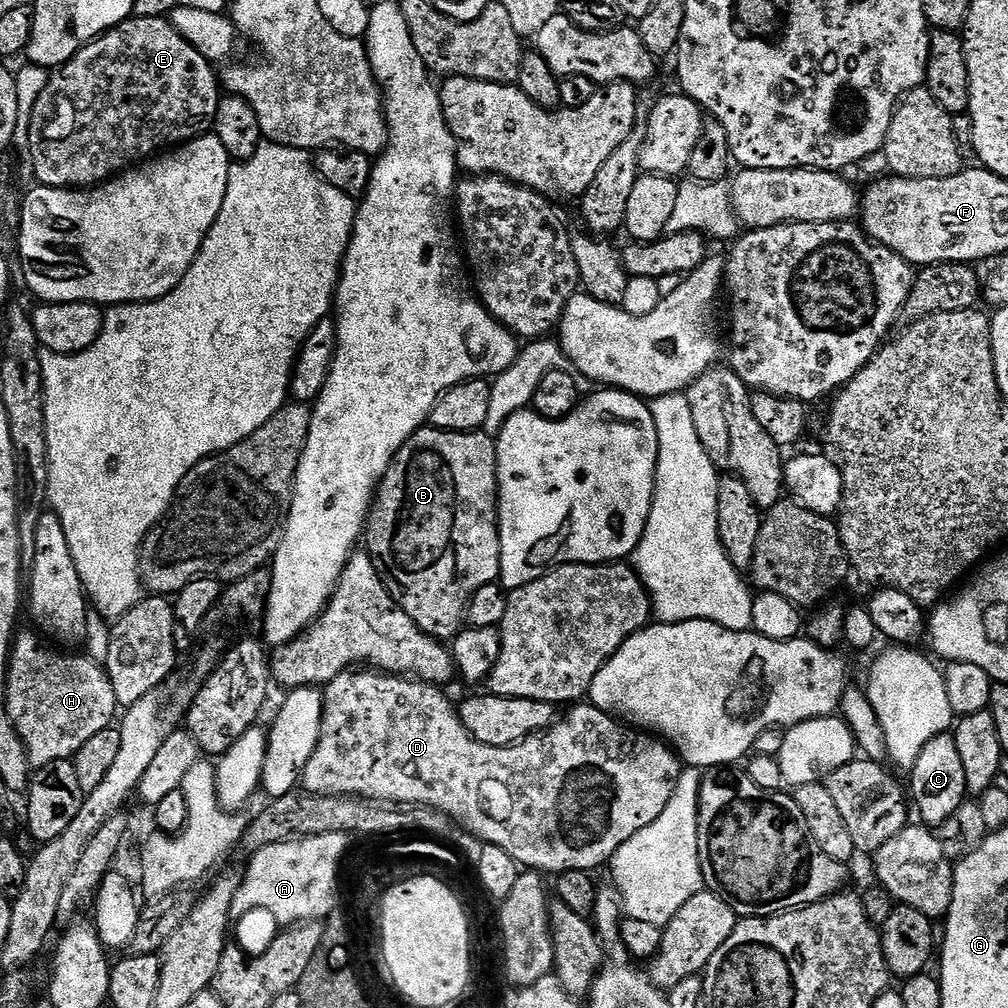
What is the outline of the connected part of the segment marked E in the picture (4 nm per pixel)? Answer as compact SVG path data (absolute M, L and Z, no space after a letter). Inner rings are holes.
M133 15L124 20L110 31L91 40L74 58L70 58L61 68L55 69L48 77L46 90L42 90L42 98L38 98L38 106L34 106L34 114L30 122L30 146L27 155L32 162L32 176L37 185L45 188L78 188L81 190L99 186L105 180L113 179L117 174L149 159L155 157L161 150L171 149L173 146L187 144L190 140L196 140L199 136L209 135L213 131L218 114L218 106L222 99L222 84L215 72L213 61L207 60L178 30L172 25L171 19L159 16L158 18L142 18Z

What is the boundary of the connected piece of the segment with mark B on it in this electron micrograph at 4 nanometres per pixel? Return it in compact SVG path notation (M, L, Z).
M425 426L418 429L412 437L401 446L392 464L380 480L376 489L366 525L366 551L371 556L386 590L396 599L396 607L401 608L422 631L441 642L452 642L466 624L468 604L473 594L482 586L495 584L500 579L500 513L498 497L500 483L496 469L496 442L487 432L444 432L441 428Z

